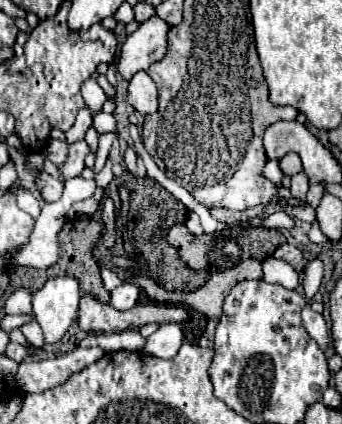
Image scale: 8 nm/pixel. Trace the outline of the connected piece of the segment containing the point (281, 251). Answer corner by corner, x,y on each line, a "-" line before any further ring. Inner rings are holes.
287,244
279,246
279,248
273,252
273,258
285,260
285,262
291,264
297,272
303,272
305,266
308,264
308,261
303,257
299,248
295,248
295,246
287,246

